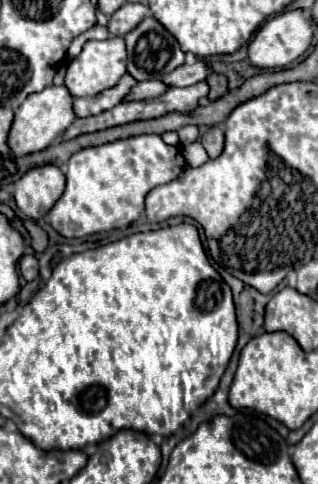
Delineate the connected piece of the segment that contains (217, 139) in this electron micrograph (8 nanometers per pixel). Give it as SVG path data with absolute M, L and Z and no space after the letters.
M211 127L207 133L201 135L201 145L205 147L209 159L217 159L223 151L223 129L221 127Z

